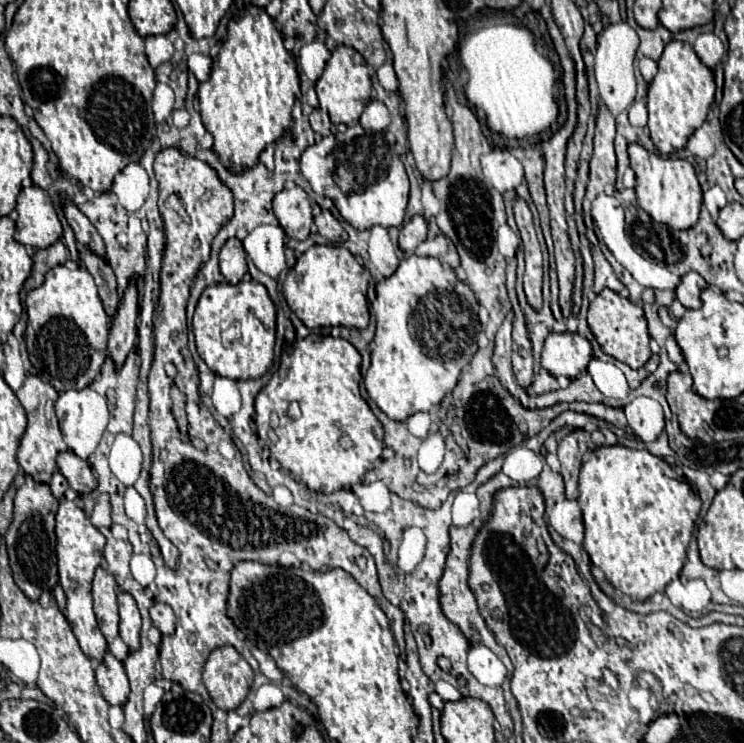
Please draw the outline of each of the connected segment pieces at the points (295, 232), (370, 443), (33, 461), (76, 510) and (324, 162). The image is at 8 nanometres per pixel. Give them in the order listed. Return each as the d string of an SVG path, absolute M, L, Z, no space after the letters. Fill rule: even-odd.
M292 182L274 198L274 214L284 232L294 240L306 240L312 228L312 208L308 194Z
M310 334L282 354L280 370L256 396L256 420L262 418L258 436L266 440L268 416L278 412L278 442L268 442L268 448L280 466L314 492L328 494L352 488L382 456L382 426L360 394L361 362L361 355L348 340ZM290 402L300 404L300 420L286 416Z
M30 376L30 378L26 378L24 386L16 392L16 396L28 416L28 428L26 428L20 448L18 448L18 464L26 472L26 476L30 476L34 482L46 484L52 478L52 474L58 472L56 456L60 452L68 450L66 444L62 442L62 434L58 430L58 420L54 418L54 402L58 398L58 392L50 384L42 382L38 376Z
M60 498L60 506L56 512L56 556L58 556L58 574L60 574L60 586L64 588L68 606L66 606L66 620L72 626L72 632L80 644L80 650L96 662L104 660L104 654L108 652L108 644L102 638L102 632L98 630L98 622L92 610L92 594L90 584L94 570L102 562L102 550L106 544L106 538L100 530L96 530L82 508L76 502L70 502L66 498Z
M352 124L346 132L322 138L318 144L308 146L300 158L302 176L310 182L316 194L334 198L340 216L356 230L368 230L376 224L390 228L404 222L404 210L408 204L408 176L398 152L386 142L382 132L364 130L360 124ZM336 176L346 178L348 192L342 192L334 182Z

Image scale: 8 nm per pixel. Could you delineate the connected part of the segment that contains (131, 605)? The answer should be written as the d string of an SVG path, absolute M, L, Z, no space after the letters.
M118 594L118 604L120 604L120 626L118 626L118 634L124 640L124 644L128 646L128 652L138 650L140 642L138 642L138 634L140 634L140 612L138 606L134 602L134 598L130 598L130 594Z

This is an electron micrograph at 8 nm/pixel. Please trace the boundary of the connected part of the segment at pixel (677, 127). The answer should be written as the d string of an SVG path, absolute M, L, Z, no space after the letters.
M678 40L668 42L662 58L658 60L658 74L647 89L647 126L652 142L662 156L684 148L690 134L702 126L710 104L714 102L714 90L714 74L700 62L694 48Z

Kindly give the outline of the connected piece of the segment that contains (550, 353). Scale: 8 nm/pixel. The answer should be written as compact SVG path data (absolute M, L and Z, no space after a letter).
M552 332L542 350L542 368L552 376L578 378L592 360L592 346L580 334Z

